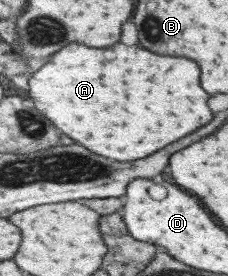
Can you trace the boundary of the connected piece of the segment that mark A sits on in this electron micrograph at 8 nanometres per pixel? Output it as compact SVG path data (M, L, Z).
M77 43L65 45L32 73L26 91L35 105L34 109L53 124L59 133L67 135L91 153L113 161L143 159L211 121L211 111L207 111L209 95L199 87L197 65L183 57L153 55L135 45L127 47L115 43L111 49L89 49Z

